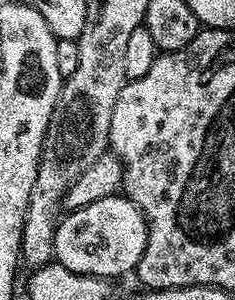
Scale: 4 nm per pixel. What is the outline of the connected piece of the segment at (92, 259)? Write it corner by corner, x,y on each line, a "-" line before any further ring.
124,194
103,197
103,201
91,201
91,205
83,209
68,212
58,222
53,259
75,273
116,280
117,275
136,272
147,245
148,232
140,209

